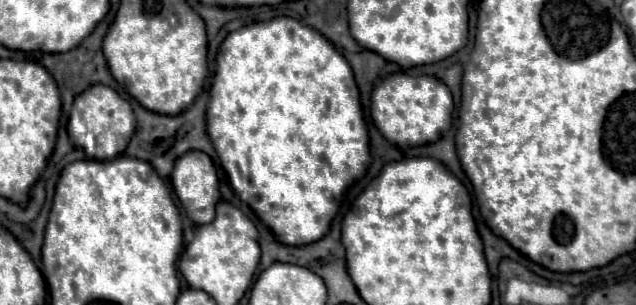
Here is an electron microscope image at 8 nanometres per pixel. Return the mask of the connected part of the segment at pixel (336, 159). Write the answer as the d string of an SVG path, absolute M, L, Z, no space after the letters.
M273 18L267 22L257 22L251 26L243 26L223 40L219 54L217 54L217 72L215 72L215 82L211 86L211 102L207 108L207 134L219 154L221 166L229 174L229 182L237 196L247 202L253 212L259 216L259 220L273 232L275 240L287 246L305 246L315 240L321 240L329 232L329 224L335 218L341 206L341 198L361 176L367 174L371 166L371 154L369 154L369 134L363 122L363 112L361 112L361 102L359 102L359 90L353 78L353 70L349 62L345 60L343 54L321 34L315 32L315 28L307 28L299 20L293 18Z

